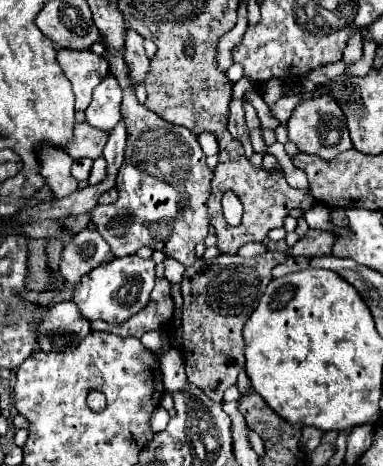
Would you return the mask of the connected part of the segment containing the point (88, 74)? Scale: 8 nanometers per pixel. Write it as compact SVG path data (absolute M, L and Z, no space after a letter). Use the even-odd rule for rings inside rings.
M58 49L58 65L72 83L76 97L76 109L86 109L92 101L92 89L108 75L108 61L96 53ZM102 61L102 65L100 65Z

